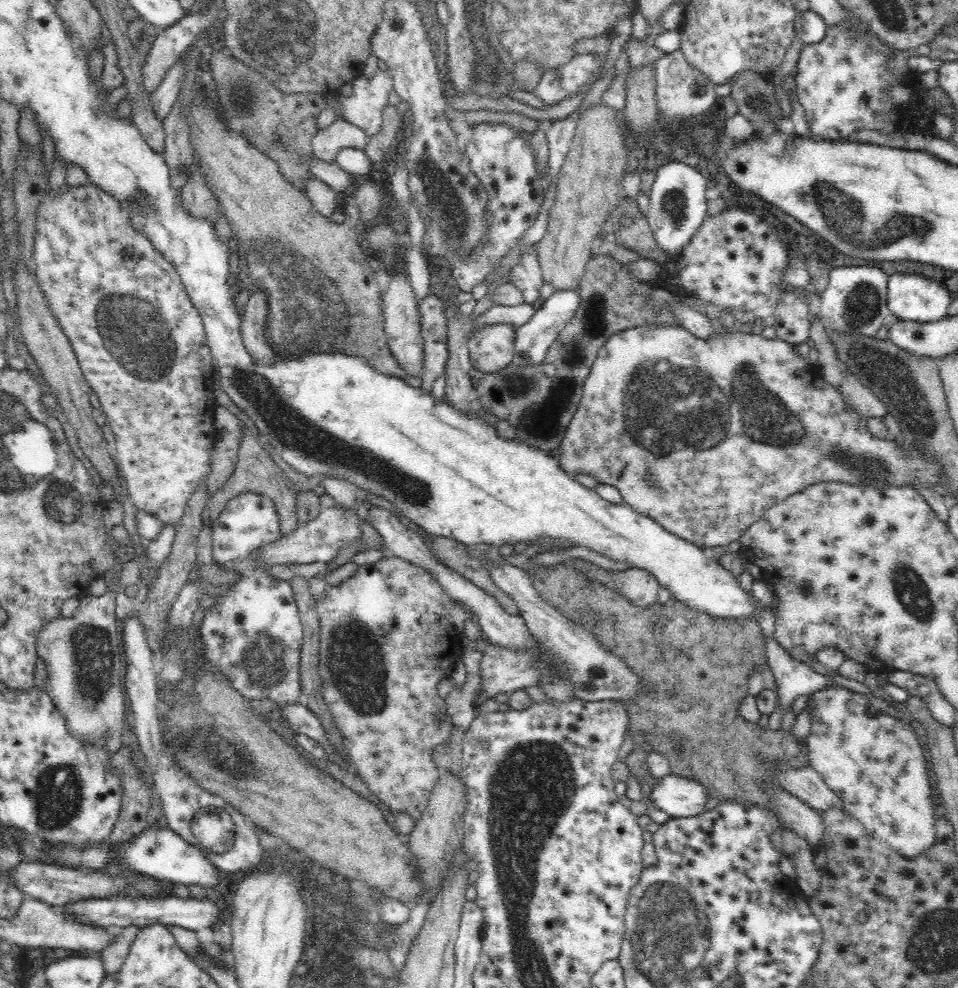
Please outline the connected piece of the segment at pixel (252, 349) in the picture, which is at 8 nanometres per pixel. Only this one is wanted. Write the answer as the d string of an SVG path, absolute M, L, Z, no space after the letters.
M261 290L250 292L244 314L241 315L241 338L246 344L253 362L259 366L268 366L274 360L272 345L266 340L266 318L268 317L268 299Z

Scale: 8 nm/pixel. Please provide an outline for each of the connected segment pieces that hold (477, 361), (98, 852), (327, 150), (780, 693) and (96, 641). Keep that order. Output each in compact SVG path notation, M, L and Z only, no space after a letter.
M504 323L474 331L474 336L468 342L472 367L485 374L511 367L515 352L515 332L512 324Z
M147 828L134 840L122 846L109 846L98 844L98 846L86 846L86 848L77 848L76 846L53 846L48 844L48 857L50 861L56 859L59 864L65 864L67 867L83 866L83 868L92 868L93 871L102 871L106 864L119 863L132 871L138 871L144 875L150 876L158 881L169 881L185 885L202 885L204 888L214 888L220 882L219 870L214 867L215 858L209 855L201 848L197 848L188 842L185 842L174 830L167 828Z
M338 118L312 138L312 154L324 162L334 162L339 150L346 147L364 149L370 137L345 118Z
M766 637L764 648L768 667L776 681L777 701L780 701L784 714L798 696L835 685L828 676L814 671L808 661L796 660L788 655L776 638Z
M107 591L101 596L87 594L79 598L76 612L70 618L56 618L44 625L37 636L37 655L47 668L47 682L44 690L50 695L56 708L66 717L68 732L82 742L104 745L110 724L122 724L124 718L124 693L122 693L122 671L124 654L116 631L115 596Z

